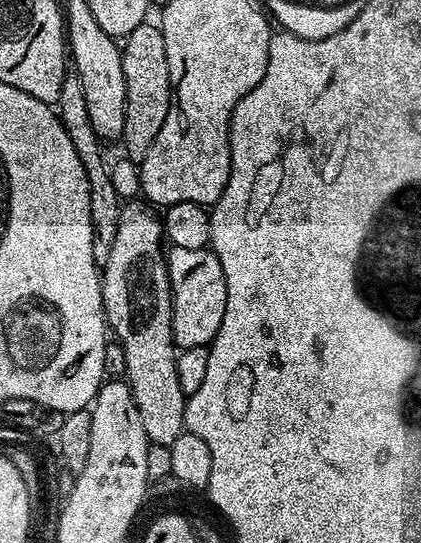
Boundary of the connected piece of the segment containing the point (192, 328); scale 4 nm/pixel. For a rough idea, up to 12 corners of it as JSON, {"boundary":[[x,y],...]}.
{"boundary":[[208,247],[166,251],[177,348],[208,347],[226,273]]}

